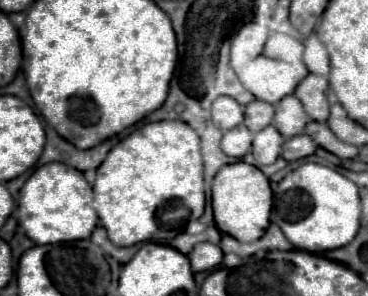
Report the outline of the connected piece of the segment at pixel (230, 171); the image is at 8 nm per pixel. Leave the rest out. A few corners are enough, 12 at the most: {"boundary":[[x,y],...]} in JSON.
{"boundary":[[235,161],[211,187],[217,229],[243,243],[270,225],[270,179]]}

